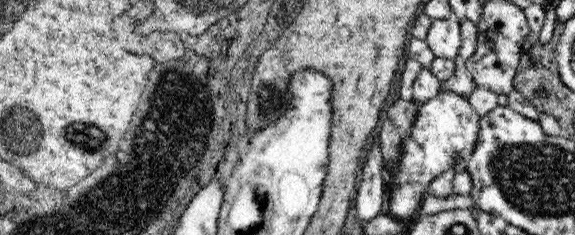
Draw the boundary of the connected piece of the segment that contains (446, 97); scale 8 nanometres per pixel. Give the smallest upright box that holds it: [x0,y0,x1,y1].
[386,86,481,219]

